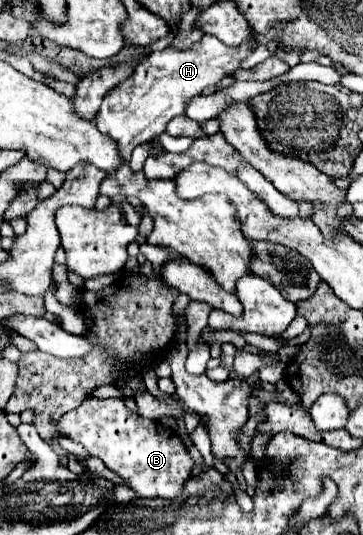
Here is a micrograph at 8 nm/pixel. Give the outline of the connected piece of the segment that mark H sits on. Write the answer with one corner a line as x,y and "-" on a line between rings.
204,35
186,51
178,51
172,47
164,51
154,51
138,63
138,67
126,81
104,95
94,123
98,131
110,135
118,143
118,153
122,155
122,159
130,161
130,153
134,147
146,141
154,141
172,117
184,113
186,103
190,103
194,95
202,95
206,87
214,87
220,83
220,79
232,75
240,67
240,61
244,61
254,49
256,43
226,47
220,39

